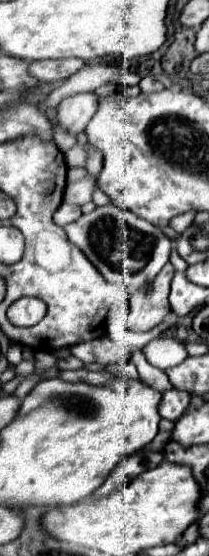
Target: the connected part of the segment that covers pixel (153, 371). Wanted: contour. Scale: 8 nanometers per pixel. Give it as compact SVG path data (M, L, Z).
M134 349L134 353L132 353L132 363L136 365L136 369L138 369L138 373L140 373L140 379L142 379L146 385L154 387L156 391L164 391L164 389L170 389L170 387L172 387L170 381L168 381L168 377L166 377L166 373L160 371L160 369L156 369L156 367L152 367L152 365L146 361L142 349Z

